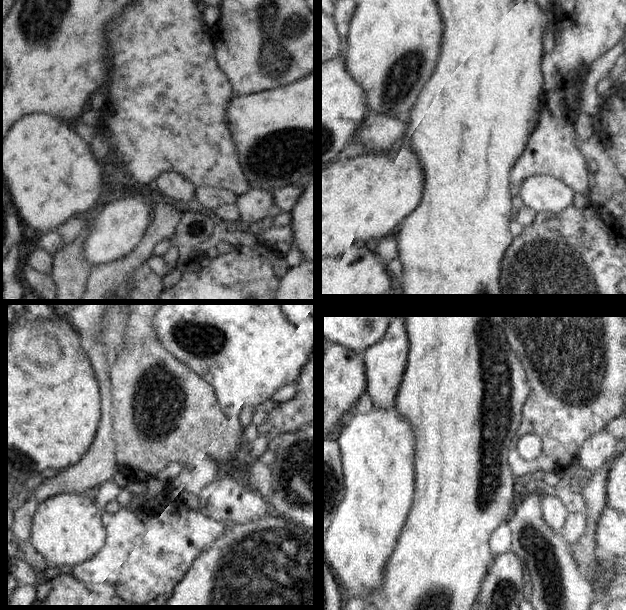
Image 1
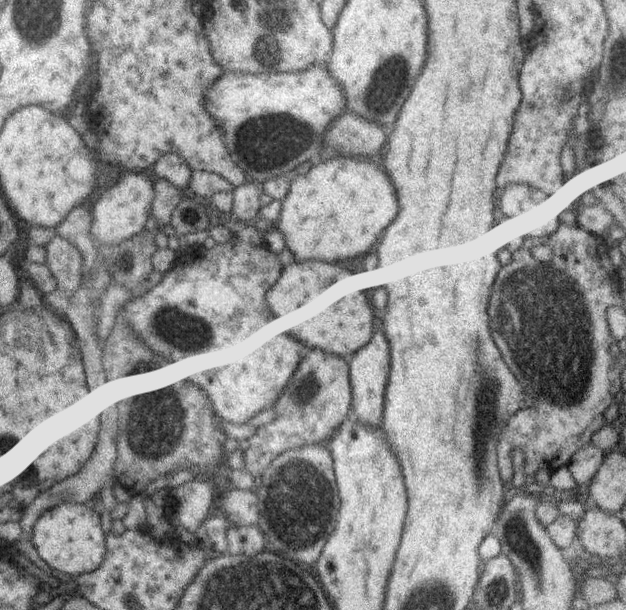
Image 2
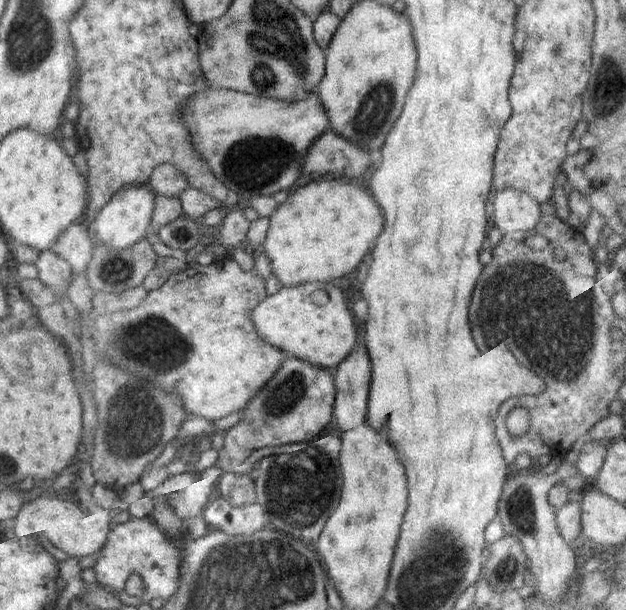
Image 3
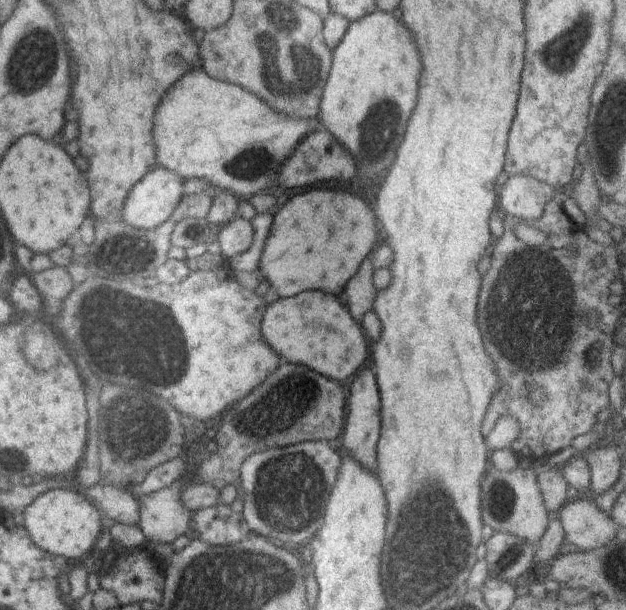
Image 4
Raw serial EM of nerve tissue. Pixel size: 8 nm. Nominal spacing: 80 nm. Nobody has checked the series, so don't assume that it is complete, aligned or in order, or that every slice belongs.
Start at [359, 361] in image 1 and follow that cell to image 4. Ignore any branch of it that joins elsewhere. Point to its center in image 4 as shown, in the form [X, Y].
[296, 405]

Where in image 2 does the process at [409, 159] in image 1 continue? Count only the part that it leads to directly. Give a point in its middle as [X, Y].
[337, 211]

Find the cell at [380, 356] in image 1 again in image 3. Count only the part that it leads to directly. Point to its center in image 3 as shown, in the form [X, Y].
[353, 377]

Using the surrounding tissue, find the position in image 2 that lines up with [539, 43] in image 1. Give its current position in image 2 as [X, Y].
[522, 56]

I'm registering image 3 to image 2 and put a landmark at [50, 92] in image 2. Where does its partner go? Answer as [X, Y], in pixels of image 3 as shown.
[44, 109]

